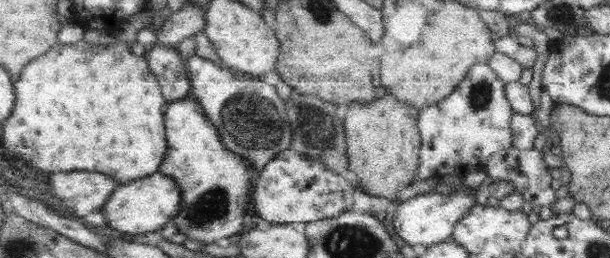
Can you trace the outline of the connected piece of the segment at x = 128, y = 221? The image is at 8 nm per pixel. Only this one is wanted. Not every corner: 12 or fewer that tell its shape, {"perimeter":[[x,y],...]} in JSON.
{"perimeter":[[161,171],[119,186],[103,207],[111,229],[161,231],[184,203]]}

